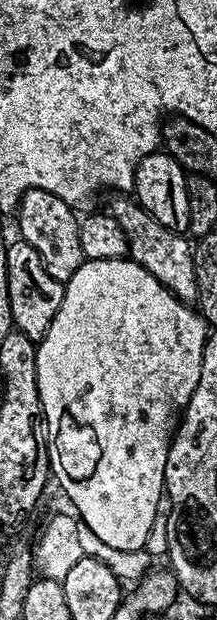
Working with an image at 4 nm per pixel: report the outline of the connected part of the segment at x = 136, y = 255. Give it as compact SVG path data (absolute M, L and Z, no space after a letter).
M119 194L114 199L109 215L115 219L117 226L121 226L121 230L125 230L130 259L149 270L149 274L153 274L153 278L157 278L157 282L161 282L161 286L168 288L178 300L194 305L198 301L199 291L192 241L184 233L161 226L161 222L157 222L157 218L153 218L153 214L145 211L139 201L130 195Z

